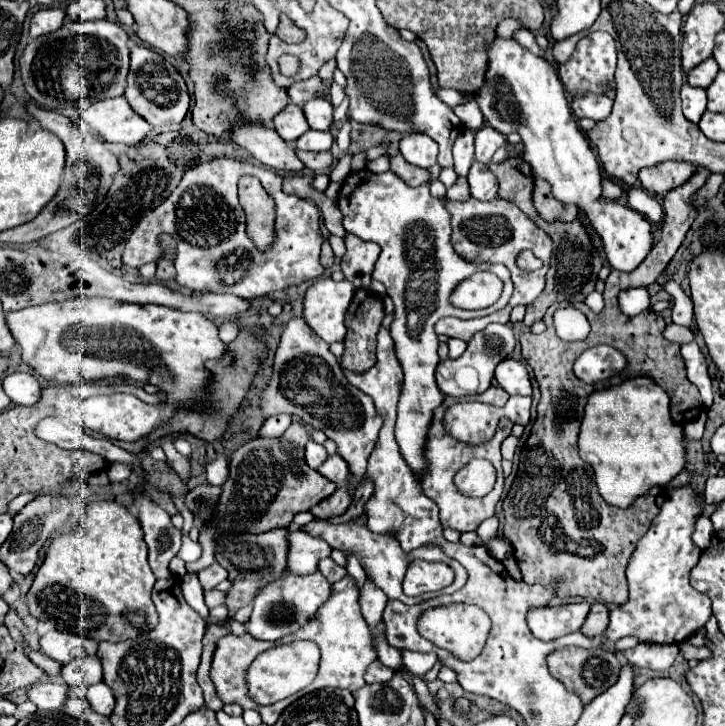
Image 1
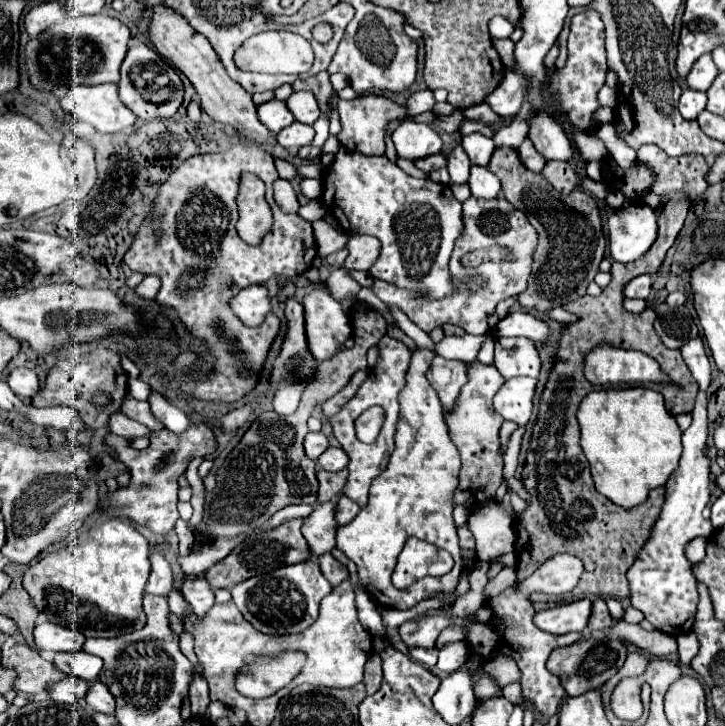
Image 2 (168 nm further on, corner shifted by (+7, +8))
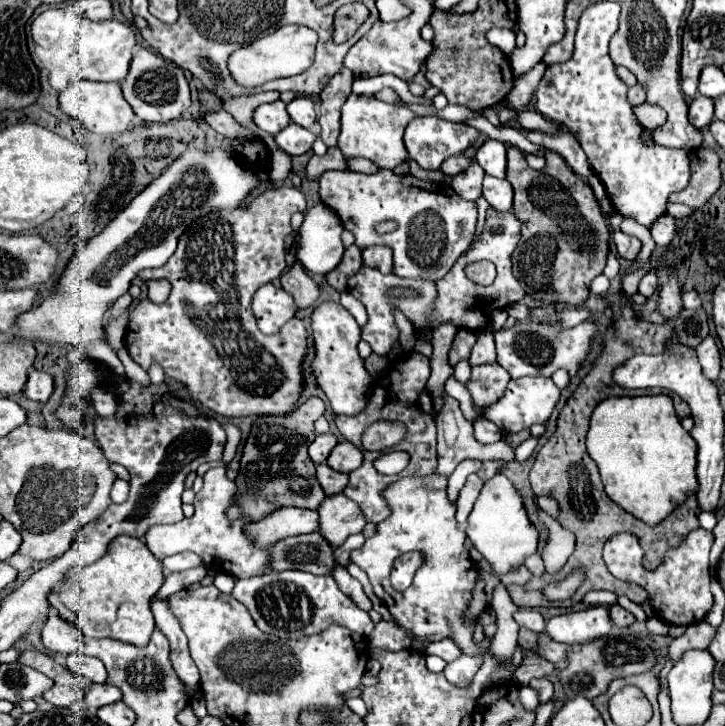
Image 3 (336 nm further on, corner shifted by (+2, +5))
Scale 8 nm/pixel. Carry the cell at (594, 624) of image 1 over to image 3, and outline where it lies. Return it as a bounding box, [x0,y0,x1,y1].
[610,604,636,626]

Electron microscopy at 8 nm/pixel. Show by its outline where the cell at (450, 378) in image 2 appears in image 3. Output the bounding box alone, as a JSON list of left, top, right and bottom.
[434,394,514,476]

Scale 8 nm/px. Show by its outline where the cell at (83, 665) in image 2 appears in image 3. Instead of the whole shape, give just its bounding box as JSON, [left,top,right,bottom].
[68,652,106,684]

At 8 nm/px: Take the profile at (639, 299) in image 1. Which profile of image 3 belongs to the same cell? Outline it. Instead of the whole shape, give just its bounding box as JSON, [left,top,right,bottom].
[638,272,658,298]

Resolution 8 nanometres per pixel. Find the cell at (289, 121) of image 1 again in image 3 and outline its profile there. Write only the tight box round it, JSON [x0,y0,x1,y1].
[252,100,290,136]

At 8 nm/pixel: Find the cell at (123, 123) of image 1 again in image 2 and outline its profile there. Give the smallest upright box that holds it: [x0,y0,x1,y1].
[61,85,135,133]

